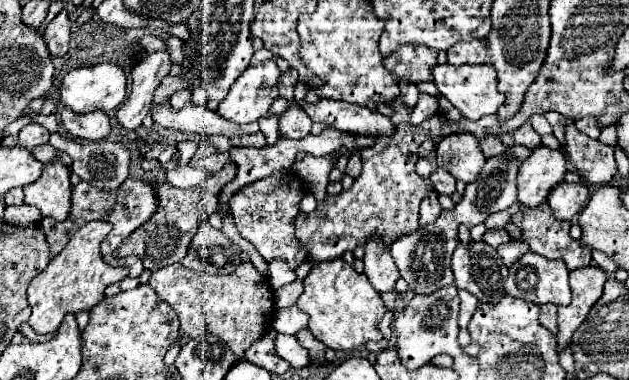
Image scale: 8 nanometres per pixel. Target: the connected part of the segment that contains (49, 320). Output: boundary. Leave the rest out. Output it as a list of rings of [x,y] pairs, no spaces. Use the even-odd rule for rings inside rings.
[[[105,221],[85,223],[65,245],[57,257],[53,257],[45,271],[41,271],[27,289],[27,301],[31,307],[29,325],[39,335],[55,333],[65,317],[65,313],[77,313],[81,309],[91,309],[105,297],[105,287],[119,283],[129,275],[127,267],[109,267],[99,255],[99,243],[109,233],[111,225]]]

